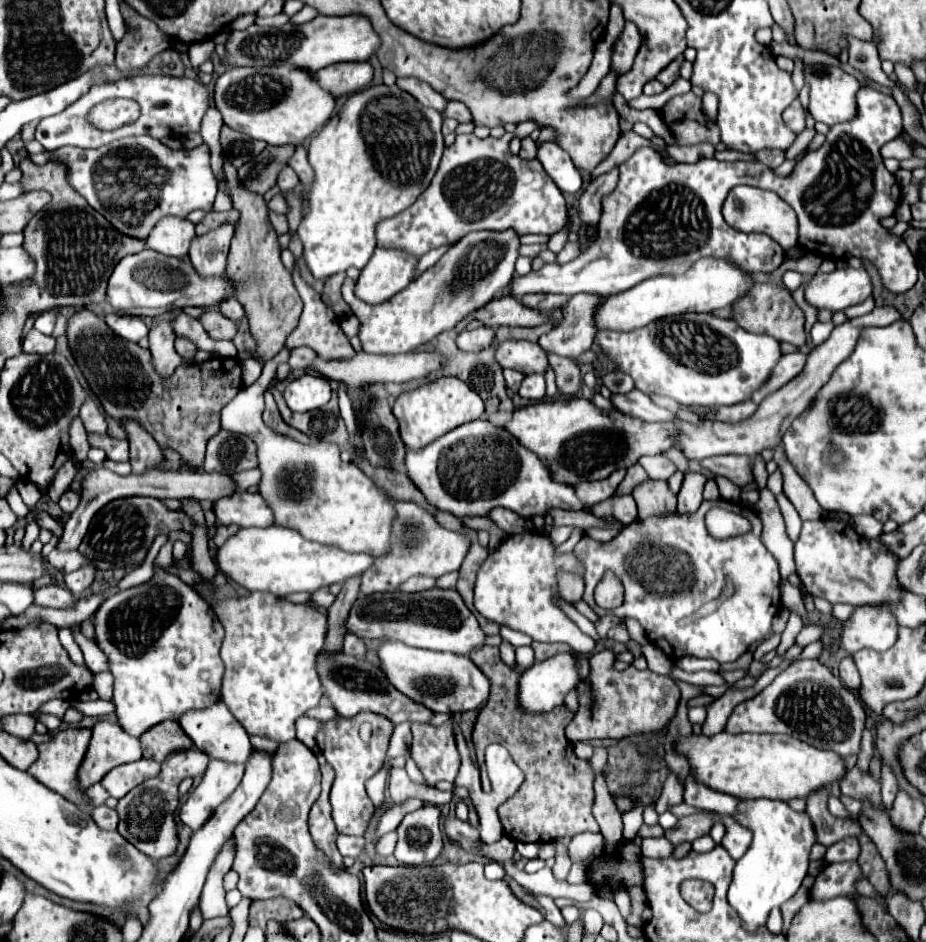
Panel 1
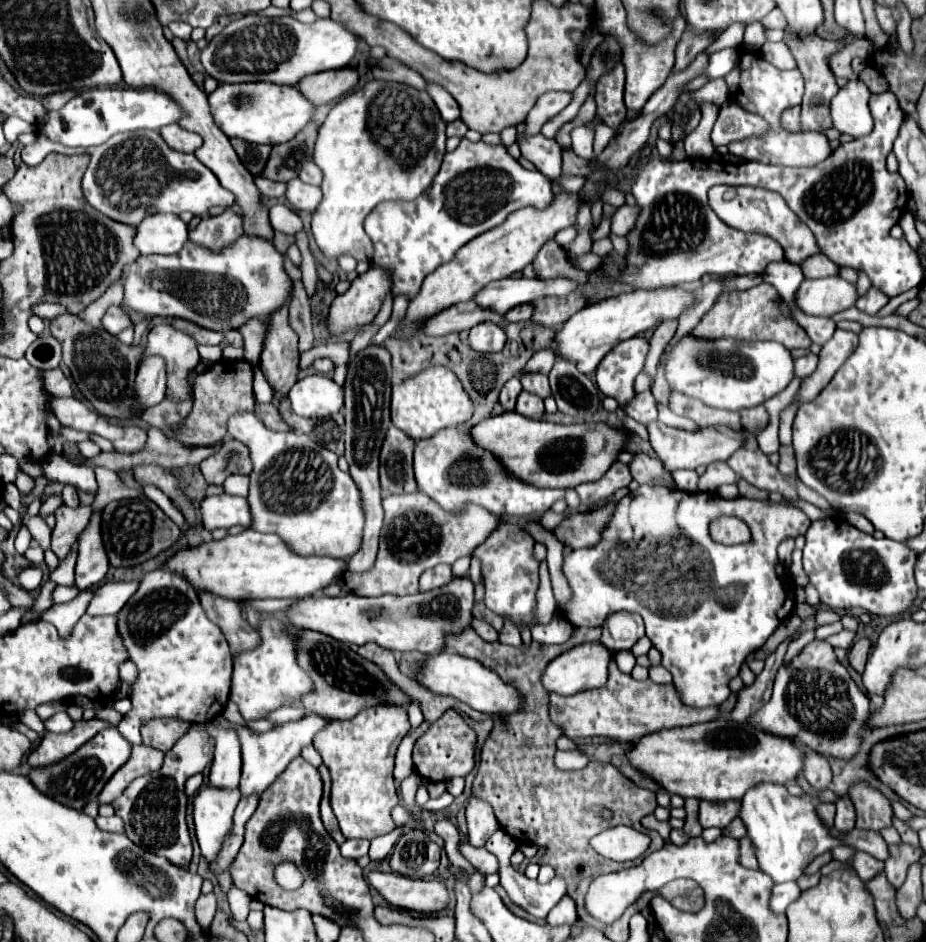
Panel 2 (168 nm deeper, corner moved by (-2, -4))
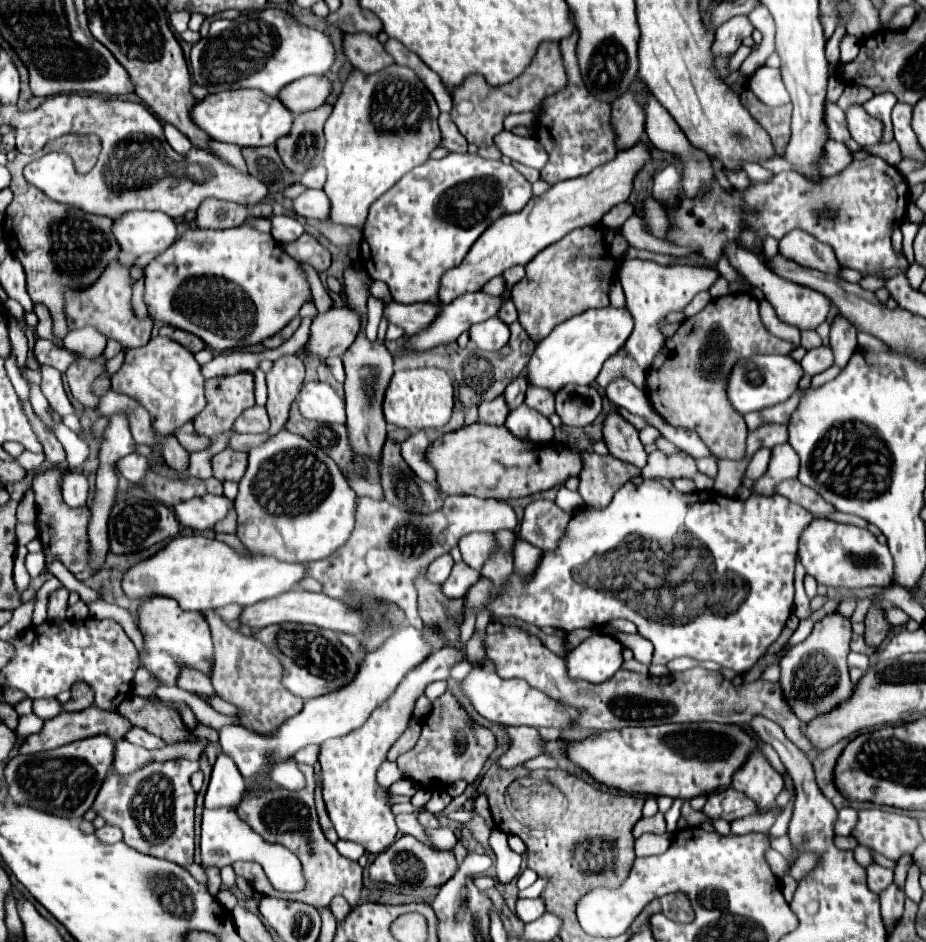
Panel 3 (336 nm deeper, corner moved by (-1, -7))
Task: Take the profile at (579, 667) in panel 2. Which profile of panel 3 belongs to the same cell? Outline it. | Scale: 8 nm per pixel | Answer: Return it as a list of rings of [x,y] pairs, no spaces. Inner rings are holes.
[[[593,634],[567,656],[567,670],[571,678],[583,678],[599,684],[609,680],[623,664],[623,644],[607,634]]]

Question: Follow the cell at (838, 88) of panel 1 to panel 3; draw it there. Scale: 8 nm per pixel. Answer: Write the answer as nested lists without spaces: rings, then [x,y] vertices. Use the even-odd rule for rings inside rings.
[[[853,106],[847,112],[847,124],[853,140],[861,146],[871,146],[883,138],[883,122],[863,112],[863,106]]]

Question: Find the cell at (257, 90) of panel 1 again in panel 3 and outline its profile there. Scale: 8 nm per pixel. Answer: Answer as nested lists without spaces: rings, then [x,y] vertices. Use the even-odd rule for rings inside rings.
[[[225,90],[205,96],[191,108],[191,120],[213,140],[237,146],[267,146],[291,130],[293,114],[277,100],[257,90]]]

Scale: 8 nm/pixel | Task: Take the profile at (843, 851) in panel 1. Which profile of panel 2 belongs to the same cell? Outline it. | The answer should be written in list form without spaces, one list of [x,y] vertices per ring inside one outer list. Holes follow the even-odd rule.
[[[856,851],[854,857],[850,859],[850,865],[856,869],[856,873],[858,873],[858,877],[860,877],[862,881],[872,879],[872,877],[874,877],[878,871],[882,871],[882,867],[884,867],[882,861],[874,859],[872,855],[868,855],[868,853],[864,853],[864,851]]]

